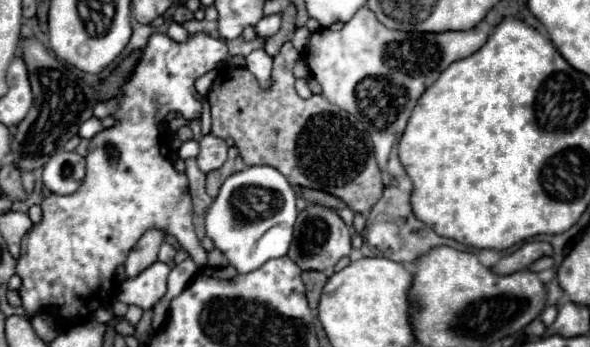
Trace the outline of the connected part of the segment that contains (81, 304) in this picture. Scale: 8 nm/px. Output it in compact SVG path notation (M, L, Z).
M153 33L143 57L133 71L131 79L121 89L121 103L115 111L119 121L115 127L109 127L97 133L91 139L87 153L87 175L81 187L71 195L55 195L43 199L43 221L35 223L21 241L21 257L17 261L17 275L23 279L19 295L23 299L23 309L27 317L43 313L45 307L53 307L63 319L75 321L91 317L99 305L109 305L111 295L115 293L117 267L127 261L129 251L139 241L147 229L161 229L177 237L183 251L191 255L197 267L207 267L207 251L201 247L193 223L191 223L191 197L187 197L187 177L185 173L175 171L169 155L165 155L165 139L162 122L167 114L175 112L186 120L199 119L201 103L195 99L195 79L215 69L219 61L227 57L227 45L221 39L197 33L191 35L187 43L175 43L163 33Z

